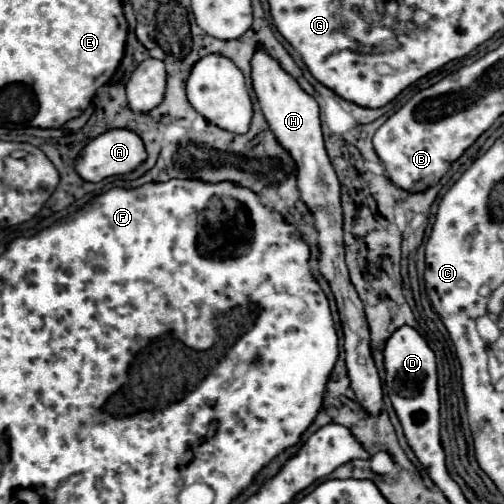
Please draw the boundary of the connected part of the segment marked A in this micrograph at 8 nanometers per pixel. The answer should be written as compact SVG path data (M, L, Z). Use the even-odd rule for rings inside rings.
M111 129L99 137L95 137L77 157L75 169L85 181L101 181L113 175L127 175L135 171L145 161L145 145L141 137L129 129Z

